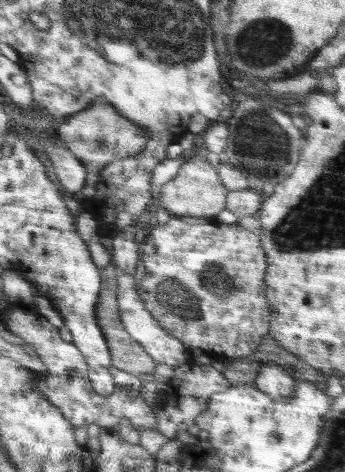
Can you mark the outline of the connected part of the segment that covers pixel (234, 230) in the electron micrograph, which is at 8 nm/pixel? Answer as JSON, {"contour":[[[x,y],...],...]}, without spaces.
{"contour":[[[178,218],[149,228],[140,244],[140,258],[145,274],[138,289],[139,298],[146,310],[159,325],[172,332],[190,351],[208,352],[227,368],[233,359],[254,354],[262,337],[269,333],[270,312],[266,297],[266,253],[262,249],[260,233],[240,225],[216,221],[208,226],[190,226]]]}

